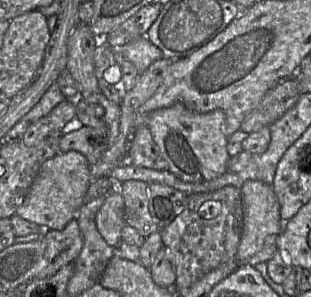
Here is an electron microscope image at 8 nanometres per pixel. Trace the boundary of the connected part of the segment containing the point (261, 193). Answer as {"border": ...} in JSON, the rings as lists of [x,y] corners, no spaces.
{"border":[[[259,180],[246,181],[240,190],[243,227],[236,260],[246,261],[258,253],[270,235],[279,235],[284,226],[272,185]]]}

